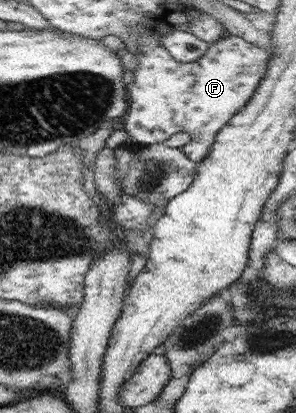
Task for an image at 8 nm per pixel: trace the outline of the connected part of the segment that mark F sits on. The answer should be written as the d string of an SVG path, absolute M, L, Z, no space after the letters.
M146 28L144 32L138 31L140 34L136 34L138 41L136 58L140 64L134 71L134 81L126 86L127 92L130 92L130 105L120 120L120 126L128 133L129 138L140 145L164 143L173 134L187 132L190 134L190 141L182 149L190 160L199 164L210 152L218 131L248 104L252 94L256 92L258 84L265 78L272 52L239 36L225 33L225 36L210 45L197 61L178 62L170 56L163 45L158 44L154 36L149 36L150 32Z

